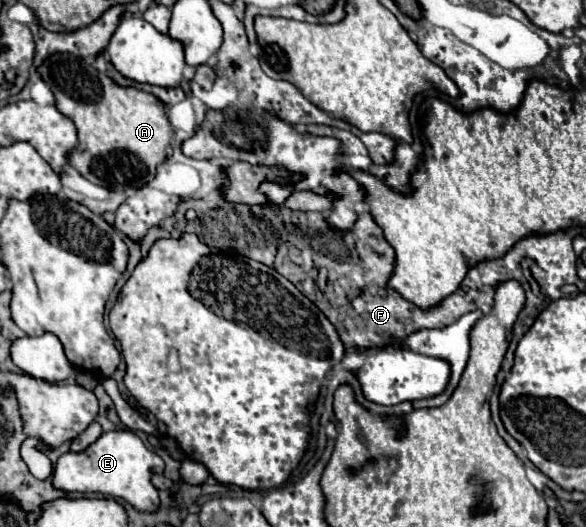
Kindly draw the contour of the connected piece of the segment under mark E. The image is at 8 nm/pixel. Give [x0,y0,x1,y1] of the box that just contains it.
[53,429,163,511]

